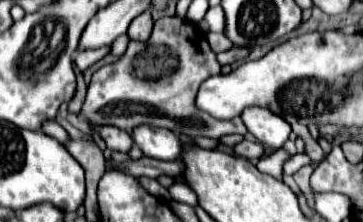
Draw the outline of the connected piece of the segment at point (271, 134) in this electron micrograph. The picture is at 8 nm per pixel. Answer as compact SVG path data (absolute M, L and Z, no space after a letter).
M248 107L242 111L242 121L248 131L268 149L280 149L290 135L290 125L264 107Z

